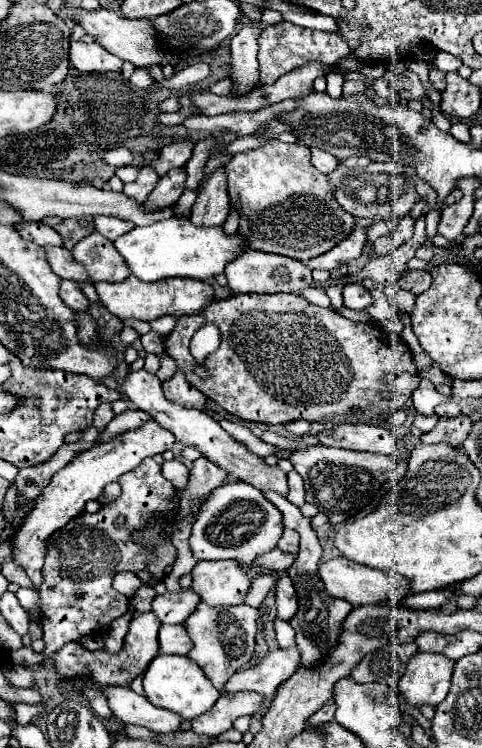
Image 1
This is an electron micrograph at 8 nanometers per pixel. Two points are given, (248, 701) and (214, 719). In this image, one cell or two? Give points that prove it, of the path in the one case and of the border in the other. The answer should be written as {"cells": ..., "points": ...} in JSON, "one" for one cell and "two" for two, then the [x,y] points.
{"cells":"one","points":[[231,709]]}

